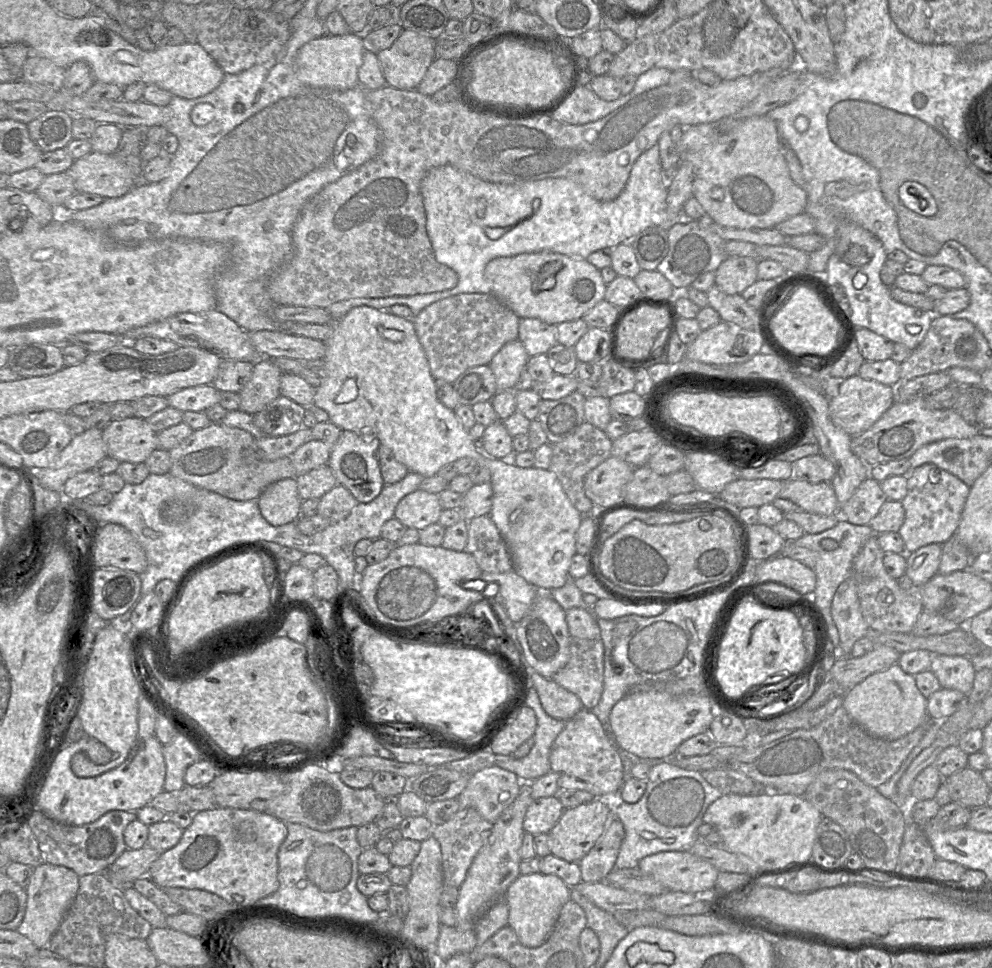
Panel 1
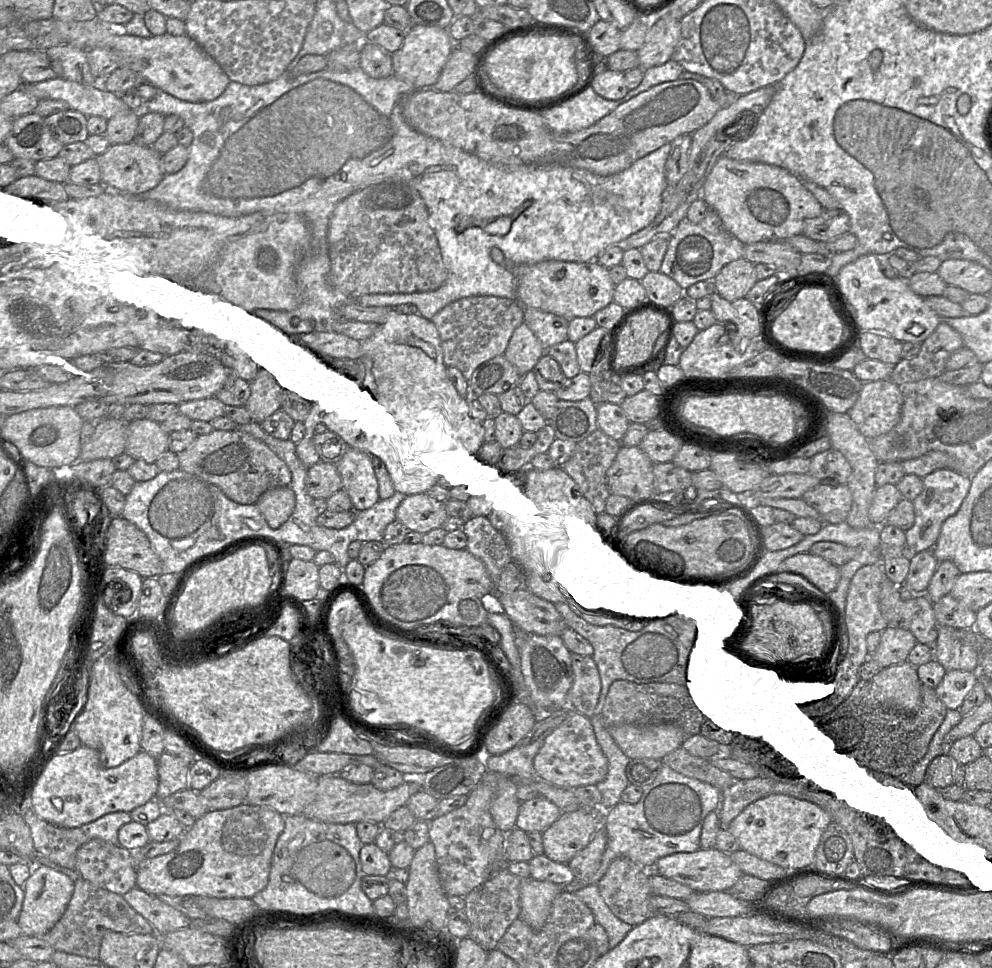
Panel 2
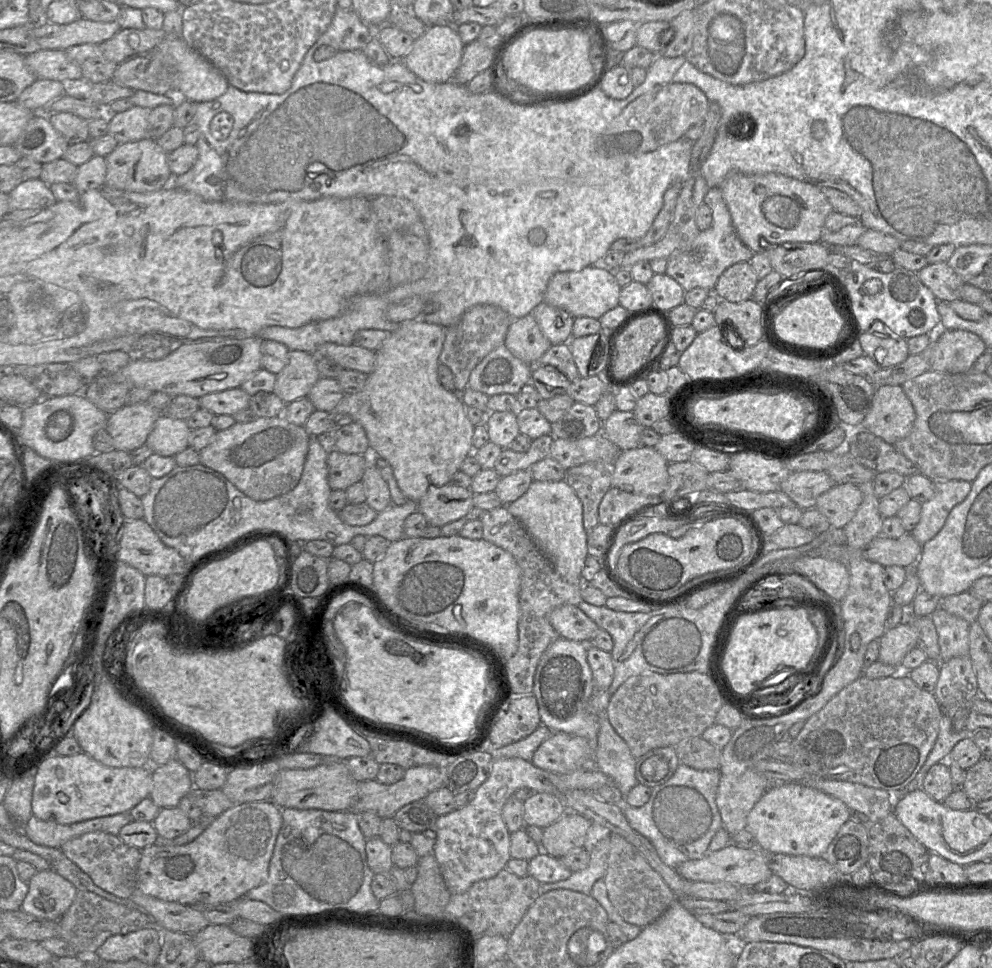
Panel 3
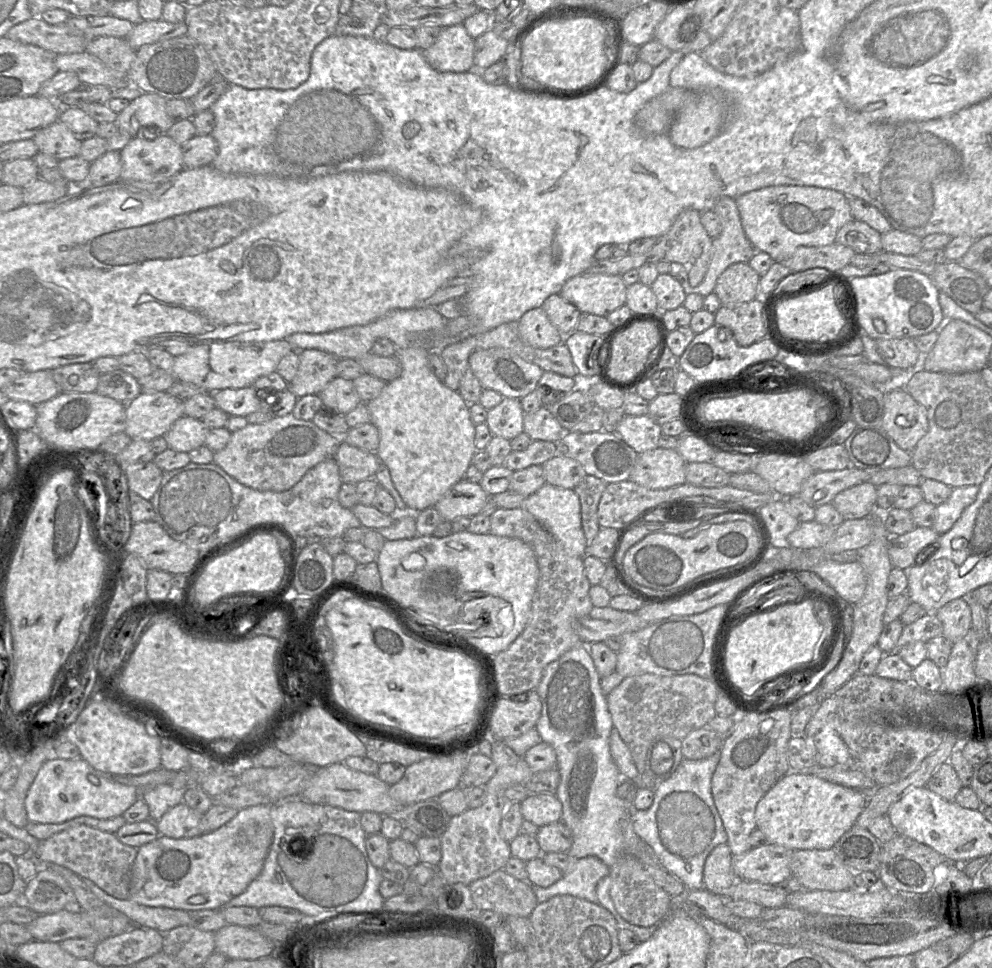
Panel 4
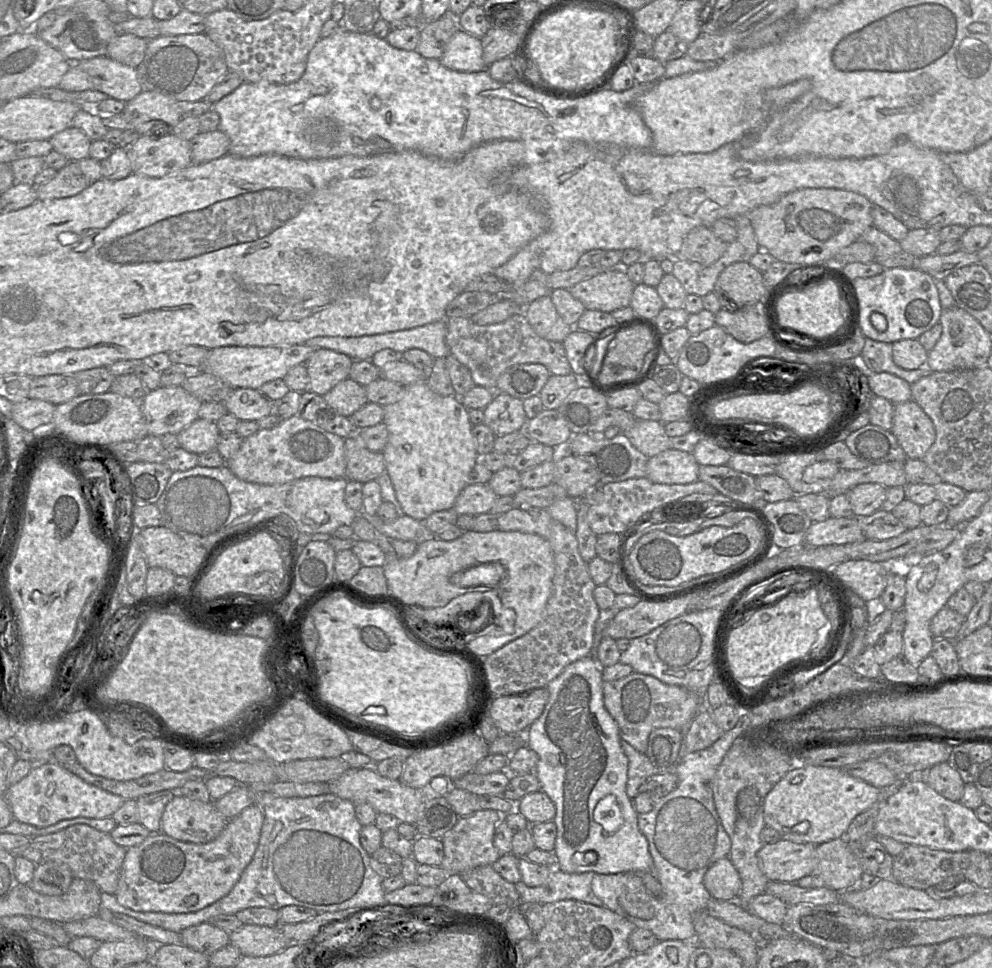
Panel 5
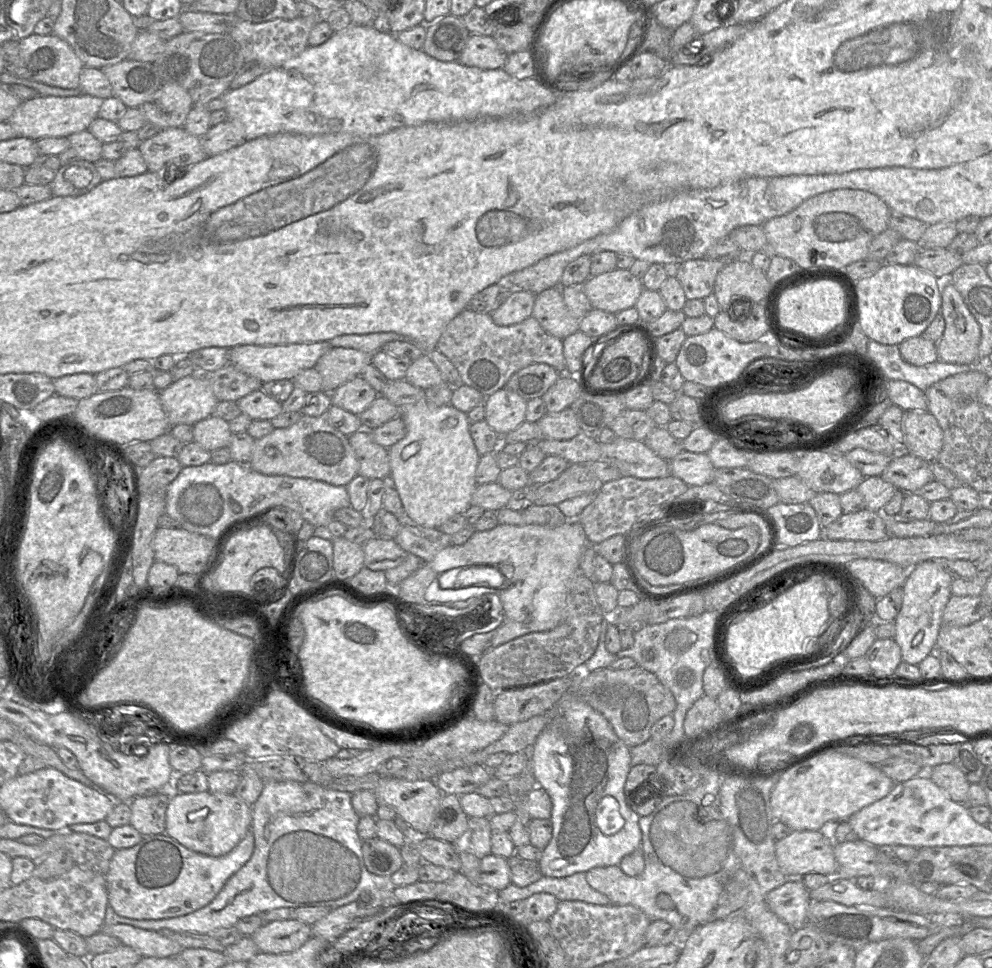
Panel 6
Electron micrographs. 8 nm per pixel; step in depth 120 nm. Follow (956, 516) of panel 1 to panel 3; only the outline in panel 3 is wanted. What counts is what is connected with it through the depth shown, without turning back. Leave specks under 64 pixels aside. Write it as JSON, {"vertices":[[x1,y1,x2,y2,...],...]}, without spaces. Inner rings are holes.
{"vertices":[[964,480,934,481,934,496,921,505,921,517,910,534,924,545,943,527,954,506,966,499,972,484]]}

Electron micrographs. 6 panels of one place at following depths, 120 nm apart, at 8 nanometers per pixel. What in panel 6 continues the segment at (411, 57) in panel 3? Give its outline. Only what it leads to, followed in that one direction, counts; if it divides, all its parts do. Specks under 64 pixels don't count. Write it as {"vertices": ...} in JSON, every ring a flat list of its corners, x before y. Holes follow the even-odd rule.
{"vertices":[[471,34,458,62,485,70,502,69,507,57,492,36]]}

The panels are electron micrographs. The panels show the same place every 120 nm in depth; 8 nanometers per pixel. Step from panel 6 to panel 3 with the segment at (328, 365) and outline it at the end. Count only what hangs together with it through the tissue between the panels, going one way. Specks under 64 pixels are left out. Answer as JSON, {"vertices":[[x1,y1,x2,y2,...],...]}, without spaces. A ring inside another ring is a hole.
{"vertices":[[290,350,288,363,276,374,273,393,286,404,306,397,320,379,316,361,313,353]]}

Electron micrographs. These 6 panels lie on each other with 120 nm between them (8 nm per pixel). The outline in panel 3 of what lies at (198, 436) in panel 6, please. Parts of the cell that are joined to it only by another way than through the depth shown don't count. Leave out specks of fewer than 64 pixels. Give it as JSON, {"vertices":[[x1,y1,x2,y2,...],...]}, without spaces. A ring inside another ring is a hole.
{"vertices":[[161,415,149,433,145,445,154,454,174,457,177,453,189,447,188,436,190,431,191,429,187,426,185,420]]}

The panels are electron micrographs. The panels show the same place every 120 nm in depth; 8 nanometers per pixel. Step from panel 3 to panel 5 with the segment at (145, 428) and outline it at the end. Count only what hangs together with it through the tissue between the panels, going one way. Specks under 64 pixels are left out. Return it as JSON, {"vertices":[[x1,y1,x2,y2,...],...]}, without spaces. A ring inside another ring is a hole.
{"vertices":[[182,386,158,387,140,400,149,435,177,435,198,418,202,401]]}

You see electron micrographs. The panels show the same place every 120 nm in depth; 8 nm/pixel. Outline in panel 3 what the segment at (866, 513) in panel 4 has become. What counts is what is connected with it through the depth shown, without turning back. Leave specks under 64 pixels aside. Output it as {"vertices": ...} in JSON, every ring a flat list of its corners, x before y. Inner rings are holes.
{"vertices":[[836,484,817,498,815,508,828,519,832,528,843,528,854,517,862,500,858,485]]}

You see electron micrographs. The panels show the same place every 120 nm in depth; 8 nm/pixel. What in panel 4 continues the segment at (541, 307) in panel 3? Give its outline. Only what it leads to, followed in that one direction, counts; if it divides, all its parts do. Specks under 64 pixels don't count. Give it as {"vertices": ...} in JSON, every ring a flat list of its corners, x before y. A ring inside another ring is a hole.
{"vertices":[[560,294,550,295,541,306,553,326,563,335,567,336,576,331,581,312]]}

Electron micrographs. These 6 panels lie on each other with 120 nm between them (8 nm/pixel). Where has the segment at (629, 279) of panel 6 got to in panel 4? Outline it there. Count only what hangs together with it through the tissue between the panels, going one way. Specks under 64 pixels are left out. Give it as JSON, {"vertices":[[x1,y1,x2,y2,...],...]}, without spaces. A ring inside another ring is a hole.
{"vertices":[[585,272,569,279,559,294,581,313,606,317,625,305,626,289,621,275]]}

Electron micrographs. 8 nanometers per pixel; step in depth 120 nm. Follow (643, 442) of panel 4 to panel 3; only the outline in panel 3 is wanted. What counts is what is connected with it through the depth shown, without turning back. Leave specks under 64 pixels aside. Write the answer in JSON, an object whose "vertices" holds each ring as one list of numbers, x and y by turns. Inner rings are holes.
{"vertices":[[615,410,608,419,602,421,601,432,621,451,624,451,640,446,643,428,633,411]]}

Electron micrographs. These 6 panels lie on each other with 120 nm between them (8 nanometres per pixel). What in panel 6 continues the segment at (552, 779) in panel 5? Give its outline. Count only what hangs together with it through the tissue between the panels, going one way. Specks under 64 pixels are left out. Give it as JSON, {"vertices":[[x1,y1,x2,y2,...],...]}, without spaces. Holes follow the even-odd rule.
{"vertices":[[565,693,557,702,559,715,556,716,539,734,535,743,530,749,531,771,536,779,537,786,541,786,549,794,552,801,552,838,548,845,542,850,542,857,538,862,543,876,562,878,577,872,587,872,594,867,619,865,620,861,627,854,641,848,642,832,639,827,640,816,628,804,624,794,624,785,632,767,630,747,628,747,615,733,610,722,590,705,576,695]]}

